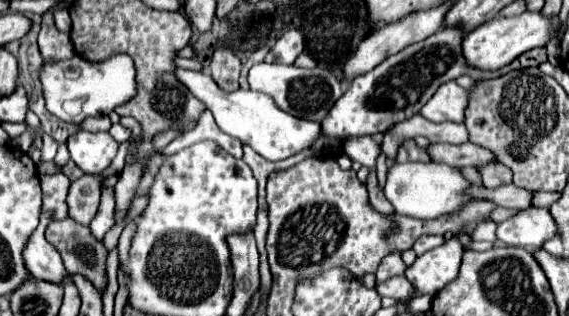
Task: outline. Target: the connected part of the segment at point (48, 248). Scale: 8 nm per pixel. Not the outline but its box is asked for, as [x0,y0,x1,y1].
[23,213,71,285]

